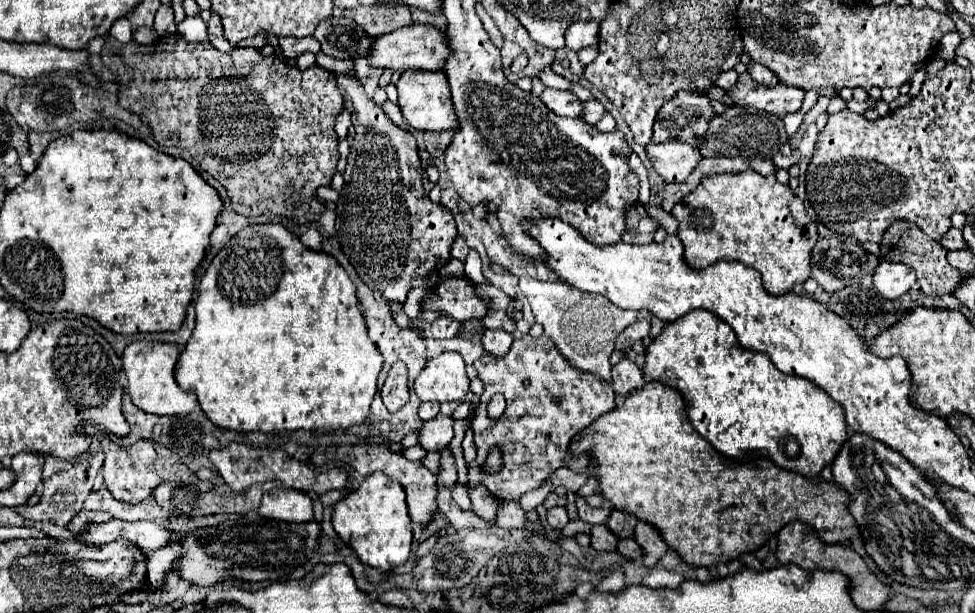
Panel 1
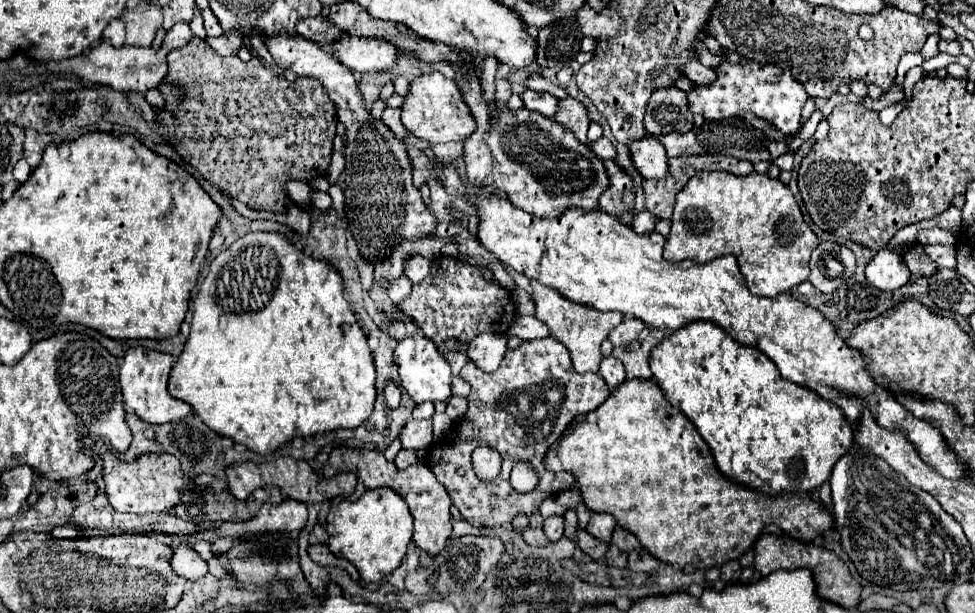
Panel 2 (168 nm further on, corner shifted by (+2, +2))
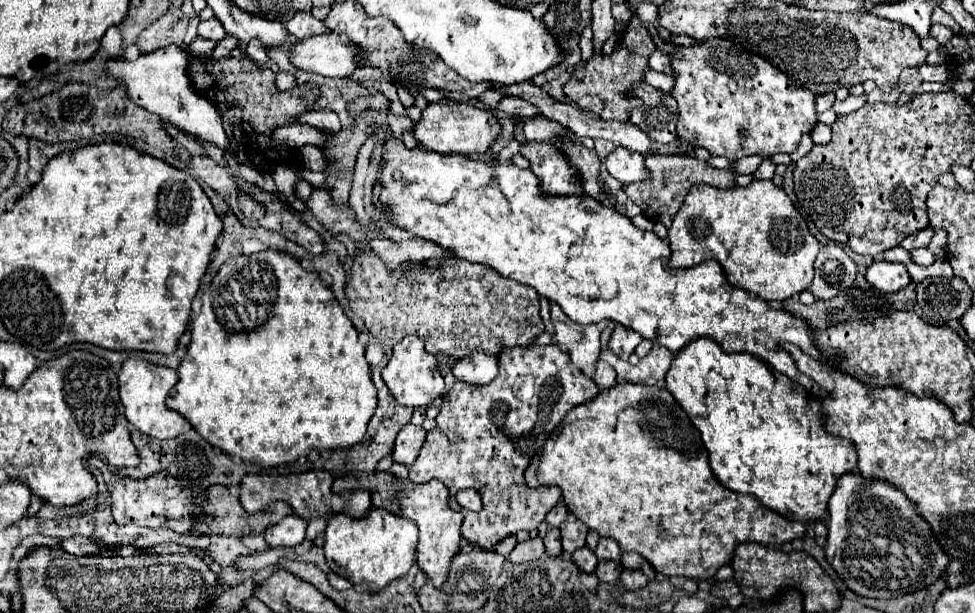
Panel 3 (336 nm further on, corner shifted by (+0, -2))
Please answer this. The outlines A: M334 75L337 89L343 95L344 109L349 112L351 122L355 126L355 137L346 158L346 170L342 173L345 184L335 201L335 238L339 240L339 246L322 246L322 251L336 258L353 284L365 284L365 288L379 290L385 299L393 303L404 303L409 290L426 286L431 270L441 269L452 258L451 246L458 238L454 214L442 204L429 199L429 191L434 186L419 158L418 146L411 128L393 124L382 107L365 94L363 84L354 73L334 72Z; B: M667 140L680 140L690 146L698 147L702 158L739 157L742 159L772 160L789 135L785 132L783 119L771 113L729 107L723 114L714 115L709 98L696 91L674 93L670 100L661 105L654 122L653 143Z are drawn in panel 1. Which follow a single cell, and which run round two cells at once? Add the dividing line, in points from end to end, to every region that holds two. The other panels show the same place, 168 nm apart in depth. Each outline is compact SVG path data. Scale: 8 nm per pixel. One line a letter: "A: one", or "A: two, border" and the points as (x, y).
A: one
B: two, border (713, 114), (708, 122), (706, 131), (701, 136), (701, 142), (698, 146)

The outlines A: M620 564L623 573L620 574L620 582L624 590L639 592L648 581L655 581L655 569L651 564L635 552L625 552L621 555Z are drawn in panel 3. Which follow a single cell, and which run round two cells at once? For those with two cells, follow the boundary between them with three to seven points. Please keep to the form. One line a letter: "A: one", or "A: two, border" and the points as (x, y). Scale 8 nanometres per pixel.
A: two, border (623, 569), (637, 568), (648, 580)

